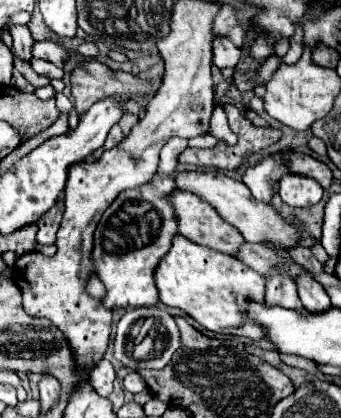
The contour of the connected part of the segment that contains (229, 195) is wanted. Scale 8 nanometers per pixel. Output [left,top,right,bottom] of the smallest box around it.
[174,170,298,248]

